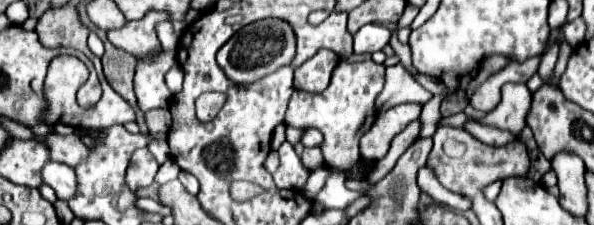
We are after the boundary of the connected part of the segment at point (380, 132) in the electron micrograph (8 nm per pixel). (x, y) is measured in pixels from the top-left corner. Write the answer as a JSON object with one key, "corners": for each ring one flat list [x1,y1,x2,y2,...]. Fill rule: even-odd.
{"corners":[[399,104,387,112,377,114,375,126,360,139,360,158,381,160,395,134,399,134,409,122,417,120,421,114,421,104]]}

